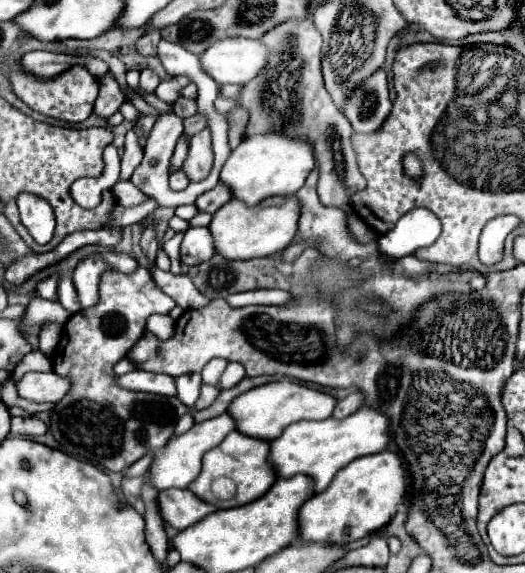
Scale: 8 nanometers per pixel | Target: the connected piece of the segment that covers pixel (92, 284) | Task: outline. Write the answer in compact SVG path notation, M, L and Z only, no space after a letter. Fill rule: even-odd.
M95 253L87 259L83 259L73 275L81 307L91 307L99 301L99 283L101 275L107 271L119 271L119 273L133 273L137 269L137 261L131 259L127 253Z

